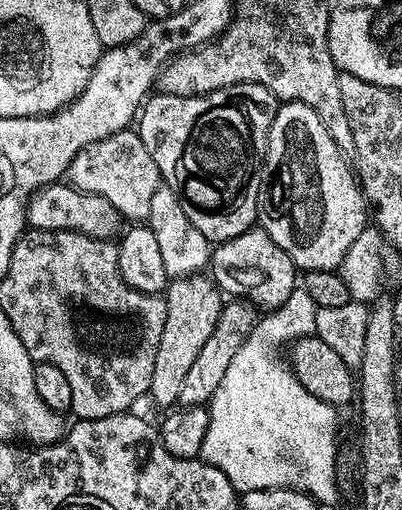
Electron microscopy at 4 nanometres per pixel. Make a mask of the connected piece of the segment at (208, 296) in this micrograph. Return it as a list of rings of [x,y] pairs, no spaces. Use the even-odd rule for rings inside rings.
[[[207,274],[176,276],[165,289],[165,330],[161,330],[161,346],[157,346],[157,359],[153,362],[153,378],[149,400],[162,410],[171,410],[179,404],[181,385],[189,375],[197,354],[217,330],[217,318],[225,303],[224,293]]]

